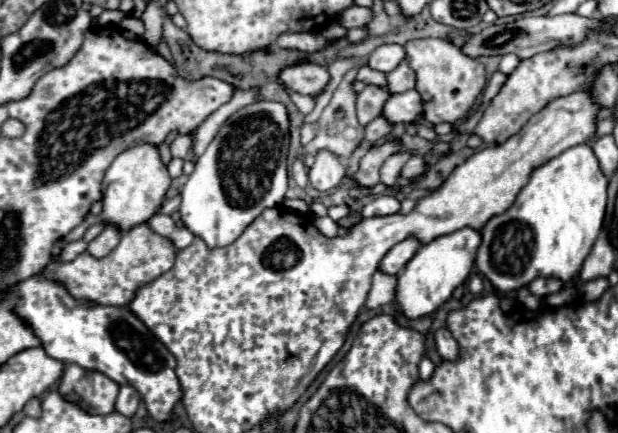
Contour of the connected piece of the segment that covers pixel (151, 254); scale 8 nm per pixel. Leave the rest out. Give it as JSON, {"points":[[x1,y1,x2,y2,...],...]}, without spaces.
{"points":[[140,225,124,233,118,247,112,249,110,255,106,255,104,259,94,259,88,253,82,253,74,261,64,263,58,257,52,257,52,261,44,269,44,277,66,285,68,293,76,299,92,301,96,305,124,307,134,297,136,287,150,283,152,279,172,269,172,257,176,257,174,245,168,239,154,233,148,225]]}

